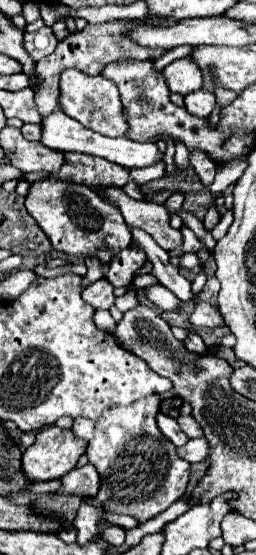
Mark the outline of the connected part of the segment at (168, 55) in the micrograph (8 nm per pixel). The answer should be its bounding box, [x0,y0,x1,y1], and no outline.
[154,45,195,71]

